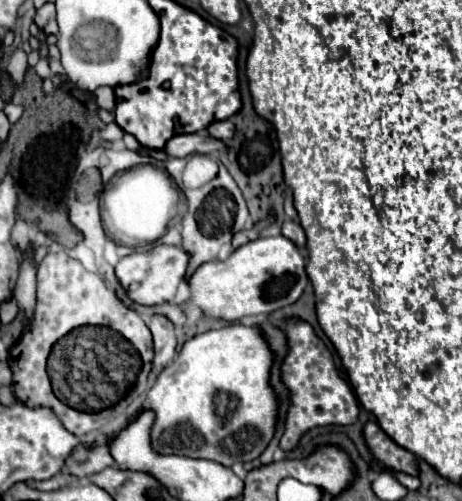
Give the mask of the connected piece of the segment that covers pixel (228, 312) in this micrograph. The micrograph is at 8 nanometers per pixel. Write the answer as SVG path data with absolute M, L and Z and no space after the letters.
M283 235L259 237L237 247L225 261L209 261L195 269L187 279L191 297L185 303L193 303L201 309L203 317L239 321L249 315L273 313L299 299L309 277L305 273L305 259L293 241Z

